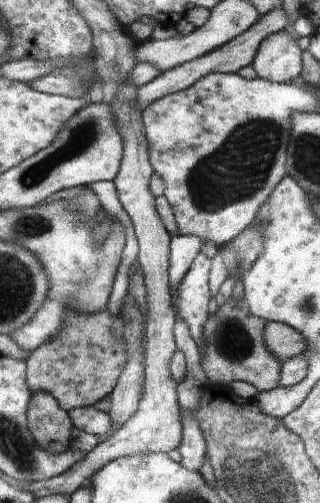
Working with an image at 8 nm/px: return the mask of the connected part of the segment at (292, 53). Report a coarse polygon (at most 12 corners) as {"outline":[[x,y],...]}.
{"outline":[[285,29],[266,37],[251,63],[258,78],[300,77],[304,52]]}

